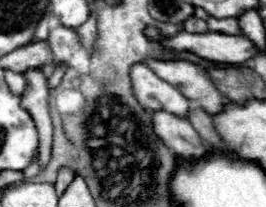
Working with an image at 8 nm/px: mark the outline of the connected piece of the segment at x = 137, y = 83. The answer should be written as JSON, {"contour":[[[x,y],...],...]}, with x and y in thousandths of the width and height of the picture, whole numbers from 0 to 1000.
{"contour":[[[519,304],[489,343],[504,459],[534,517],[564,536],[632,536],[669,565],[707,565],[707,478],[639,401],[609,391],[564,324]]]}

